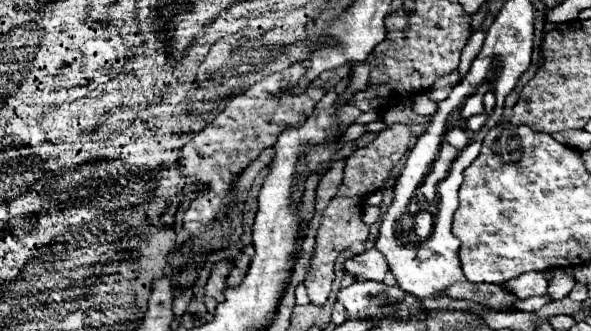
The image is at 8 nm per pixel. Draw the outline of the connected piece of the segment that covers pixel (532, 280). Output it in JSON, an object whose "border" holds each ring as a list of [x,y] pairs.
{"border":[[[524,272],[524,276],[518,276],[516,280],[506,282],[502,286],[524,300],[524,298],[530,298],[530,296],[546,294],[548,280],[544,278],[544,272]]]}

